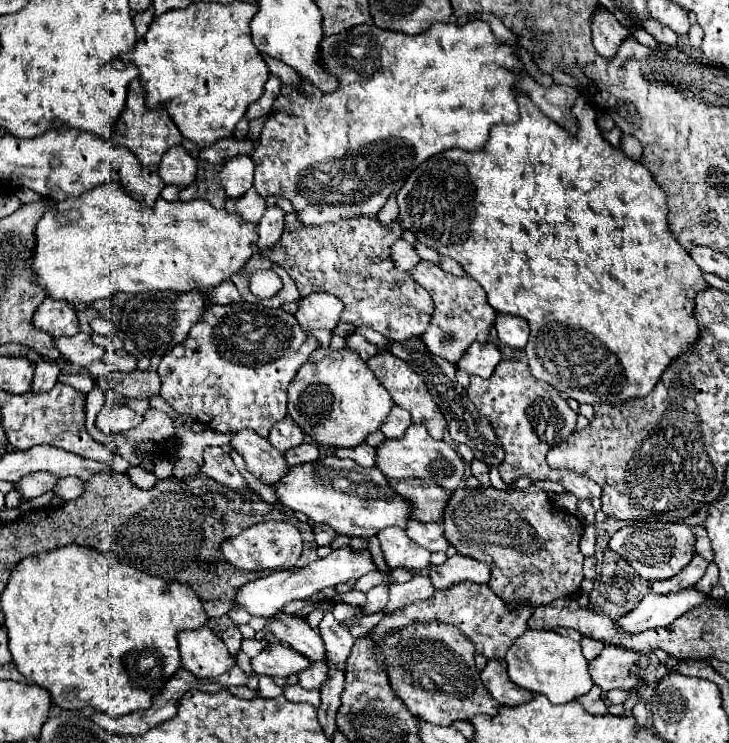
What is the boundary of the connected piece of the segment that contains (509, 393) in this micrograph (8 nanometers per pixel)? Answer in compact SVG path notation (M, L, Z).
M502 359L492 377L470 377L470 389L468 389L470 401L476 405L484 417L488 417L506 457L500 463L500 477L510 483L518 477L530 477L532 481L550 479L560 483L566 493L576 495L578 499L598 499L600 497L600 485L590 481L584 475L558 475L554 469L546 463L546 453L558 445L562 439L566 439L576 429L576 413L570 409L566 399L552 387L546 385L546 381L538 381L532 377L526 363L516 359Z

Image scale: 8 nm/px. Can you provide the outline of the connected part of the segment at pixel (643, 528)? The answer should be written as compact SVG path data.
M632 521L628 529L620 529L610 539L610 549L626 559L642 579L666 579L676 575L694 557L694 531L686 523L664 523L664 521Z

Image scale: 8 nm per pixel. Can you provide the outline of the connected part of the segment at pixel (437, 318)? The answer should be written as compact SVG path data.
M424 259L418 265L414 265L408 273L434 299L432 323L430 323L428 331L422 335L430 353L456 363L462 357L462 353L468 349L470 343L474 343L474 341L488 343L490 329L494 327L494 321L496 321L496 311L488 305L484 289L480 289L480 285L472 277L468 277L468 275L456 277L456 275L440 269L436 263L424 261Z

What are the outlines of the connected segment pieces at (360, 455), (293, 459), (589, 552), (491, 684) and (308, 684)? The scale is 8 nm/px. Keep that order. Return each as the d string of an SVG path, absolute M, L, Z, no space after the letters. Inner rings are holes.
M362 443L352 449L336 449L336 457L352 459L362 467L376 467L376 447L370 447L368 443Z
M302 443L294 449L288 449L284 453L284 459L288 465L300 465L300 463L308 463L308 461L316 461L320 457L320 451L314 443Z
M586 525L584 533L582 533L582 541L580 541L580 551L582 551L586 557L592 557L592 555L594 555L594 545L596 545L594 525Z
M488 661L480 671L480 677L484 687L500 705L520 705L532 699L532 691L520 689L510 681L504 661Z
M318 661L318 663L310 663L310 667L298 675L300 677L300 685L308 691L320 691L322 683L326 683L330 679L328 675L328 663L326 661Z

